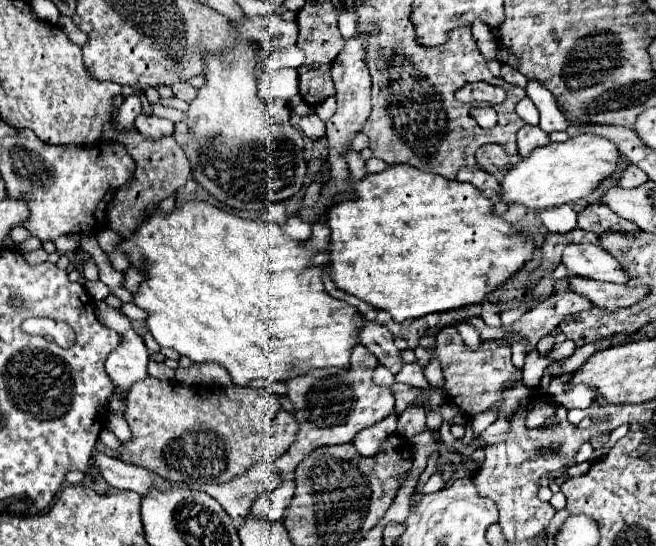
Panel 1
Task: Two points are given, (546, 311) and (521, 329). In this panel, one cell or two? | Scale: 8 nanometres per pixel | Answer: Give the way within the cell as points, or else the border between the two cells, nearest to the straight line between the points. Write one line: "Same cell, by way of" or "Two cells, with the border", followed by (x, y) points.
Same cell, by way of (533, 323)

